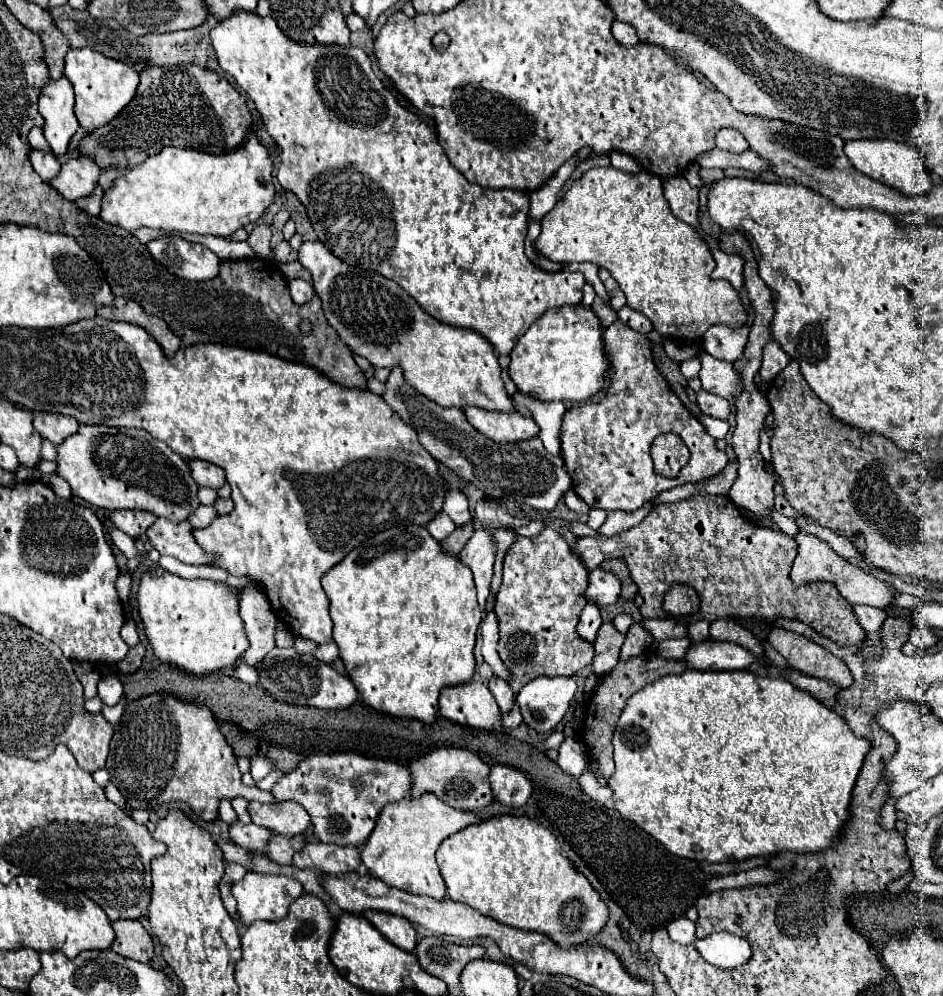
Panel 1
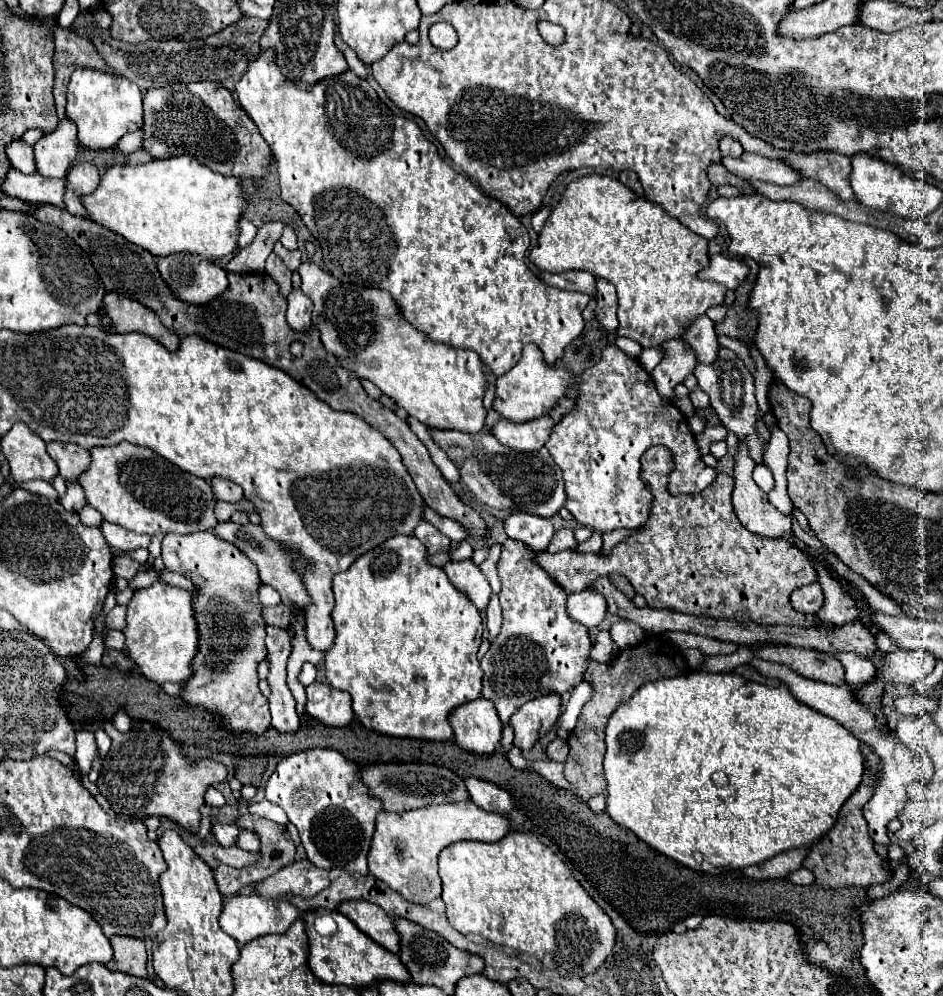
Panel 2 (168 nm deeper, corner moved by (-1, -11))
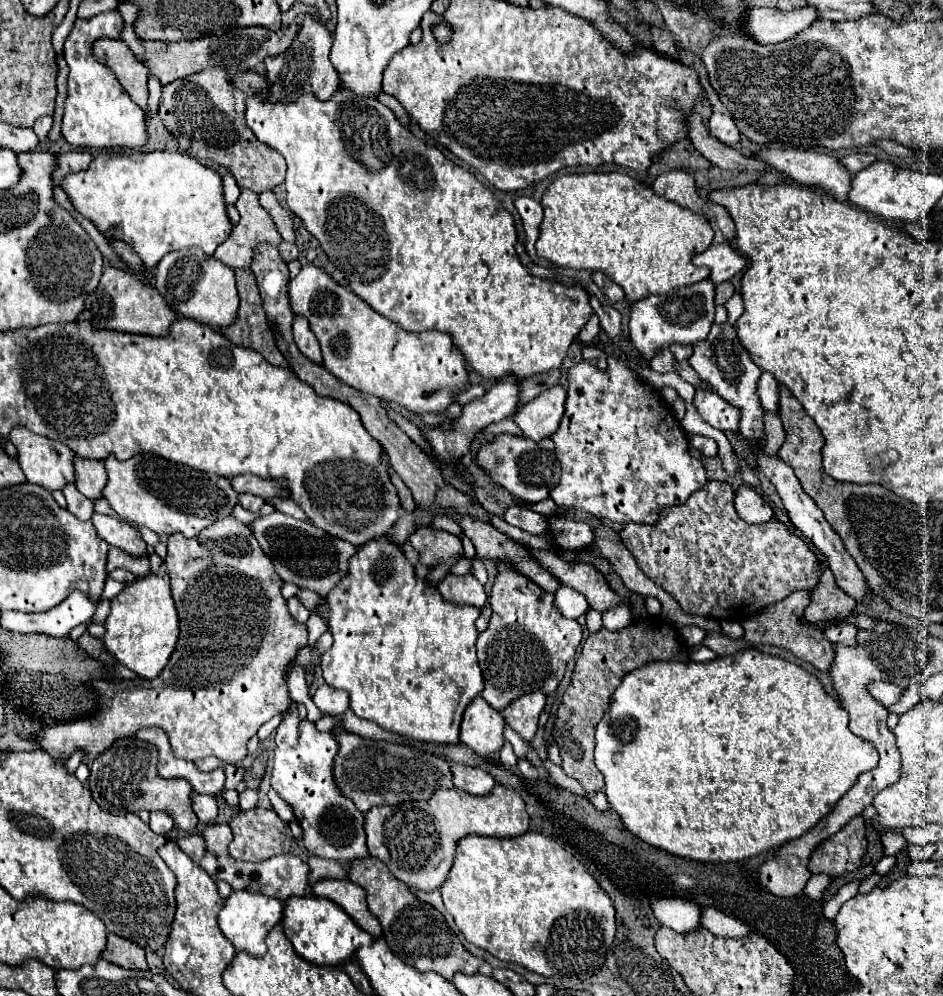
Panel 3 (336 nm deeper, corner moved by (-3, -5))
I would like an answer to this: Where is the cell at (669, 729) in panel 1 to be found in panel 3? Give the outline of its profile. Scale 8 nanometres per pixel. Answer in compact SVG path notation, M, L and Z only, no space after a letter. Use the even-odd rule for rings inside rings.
M756 648L740 650L732 656L718 656L710 662L650 662L644 664L624 676L620 686L616 688L610 708L602 716L596 728L596 766L604 774L606 780L606 796L610 806L620 814L626 828L638 836L640 840L666 850L674 856L702 860L702 862L742 862L758 856L770 848L778 848L794 838L800 838L810 828L814 828L828 812L832 812L834 804L854 786L862 772L876 768L878 752L876 748L848 728L846 710L830 698L820 680L814 674L808 674L804 668L762 654Z

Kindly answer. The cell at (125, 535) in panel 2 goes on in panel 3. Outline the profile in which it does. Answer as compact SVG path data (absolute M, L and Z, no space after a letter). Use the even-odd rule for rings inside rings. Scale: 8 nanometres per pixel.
M94 514L92 516L92 524L96 534L106 540L110 546L116 546L120 550L124 550L130 556L144 556L146 554L146 544L140 538L140 534L128 526L126 522L118 520L118 518L110 518L104 514Z

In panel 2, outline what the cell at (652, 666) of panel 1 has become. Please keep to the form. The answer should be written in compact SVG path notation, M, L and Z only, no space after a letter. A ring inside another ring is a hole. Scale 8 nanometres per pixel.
M646 638L642 644L634 648L626 648L618 654L618 658L610 664L598 664L598 662L588 662L588 670L584 674L584 680L592 682L594 686L594 696L588 704L584 704L576 728L572 730L568 738L568 758L564 764L564 774L570 784L576 786L576 794L586 802L592 796L604 794L606 792L606 778L602 770L602 758L606 754L606 742L604 742L604 730L608 718L614 714L614 710L620 704L626 704L634 692L644 686L646 682L656 682L668 676L684 676L688 672L686 658L678 648L672 648L672 644L664 638Z

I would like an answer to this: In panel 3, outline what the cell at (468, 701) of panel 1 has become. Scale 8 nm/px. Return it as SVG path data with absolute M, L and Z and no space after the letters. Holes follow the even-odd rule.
M476 696L462 718L460 740L480 756L498 752L504 744L504 718L498 710L492 710L482 696Z

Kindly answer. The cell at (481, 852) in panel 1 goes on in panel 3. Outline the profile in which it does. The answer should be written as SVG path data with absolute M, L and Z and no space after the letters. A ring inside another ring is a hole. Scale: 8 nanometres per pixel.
M526 832L516 838L462 838L448 880L442 884L442 898L468 942L502 962L522 964L526 970L542 976L590 978L604 966L606 950L616 936L614 906L608 894L576 856L540 832Z

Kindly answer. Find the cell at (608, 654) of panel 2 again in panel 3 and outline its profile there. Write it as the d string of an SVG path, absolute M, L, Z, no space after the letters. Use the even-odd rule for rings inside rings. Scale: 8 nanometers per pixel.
M588 608L586 612L586 626L590 632L598 632L602 628L602 614L596 612L594 608Z

